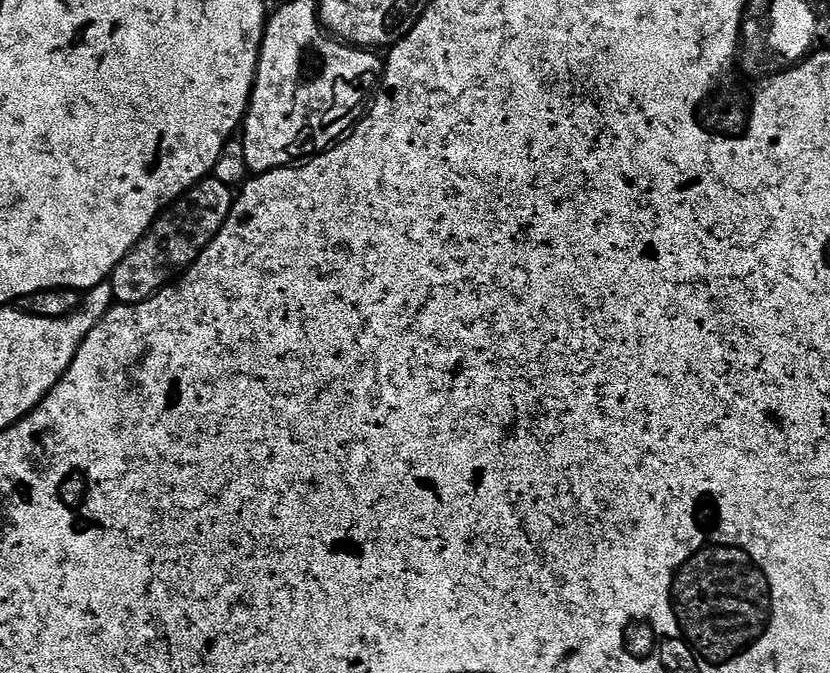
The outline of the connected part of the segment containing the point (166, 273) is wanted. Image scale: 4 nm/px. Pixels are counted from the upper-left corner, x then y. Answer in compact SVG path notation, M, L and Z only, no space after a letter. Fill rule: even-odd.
M205 178L198 181L184 195L172 201L157 216L156 221L148 227L144 237L128 251L126 258L122 258L122 262L118 262L118 266L110 277L112 299L116 304L137 304L140 300L149 300L154 293L165 287L177 273L187 268L200 255L200 251L215 238L218 230L224 225L224 219L230 214L234 192L231 192L222 181L212 179Z

